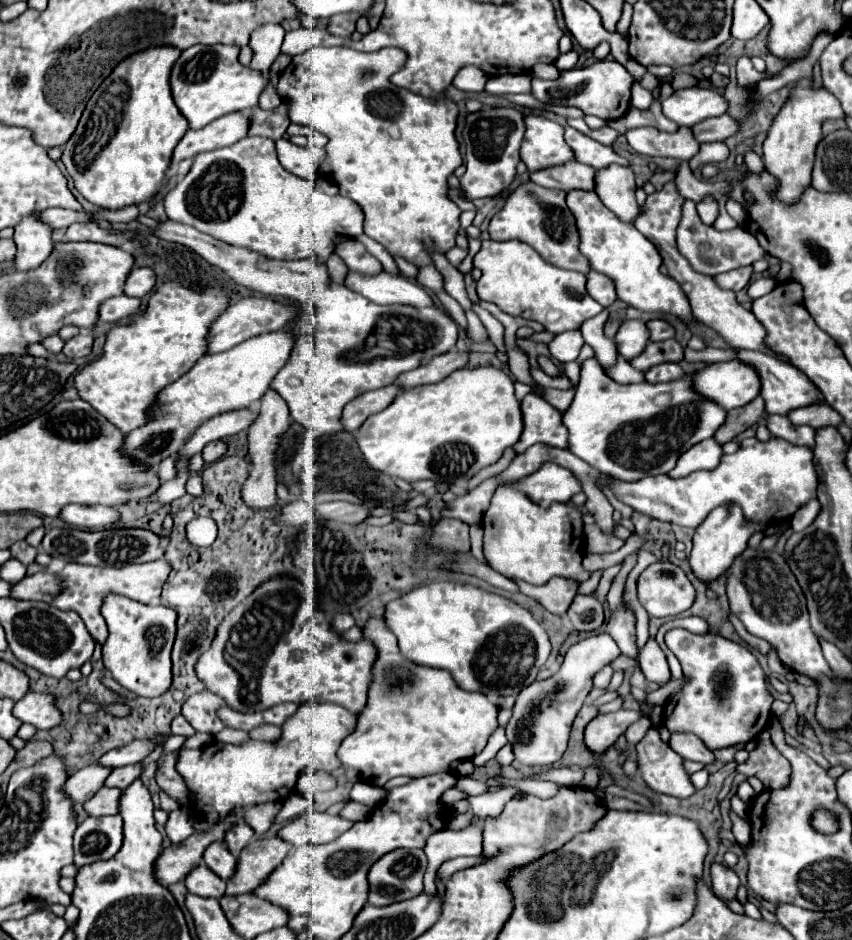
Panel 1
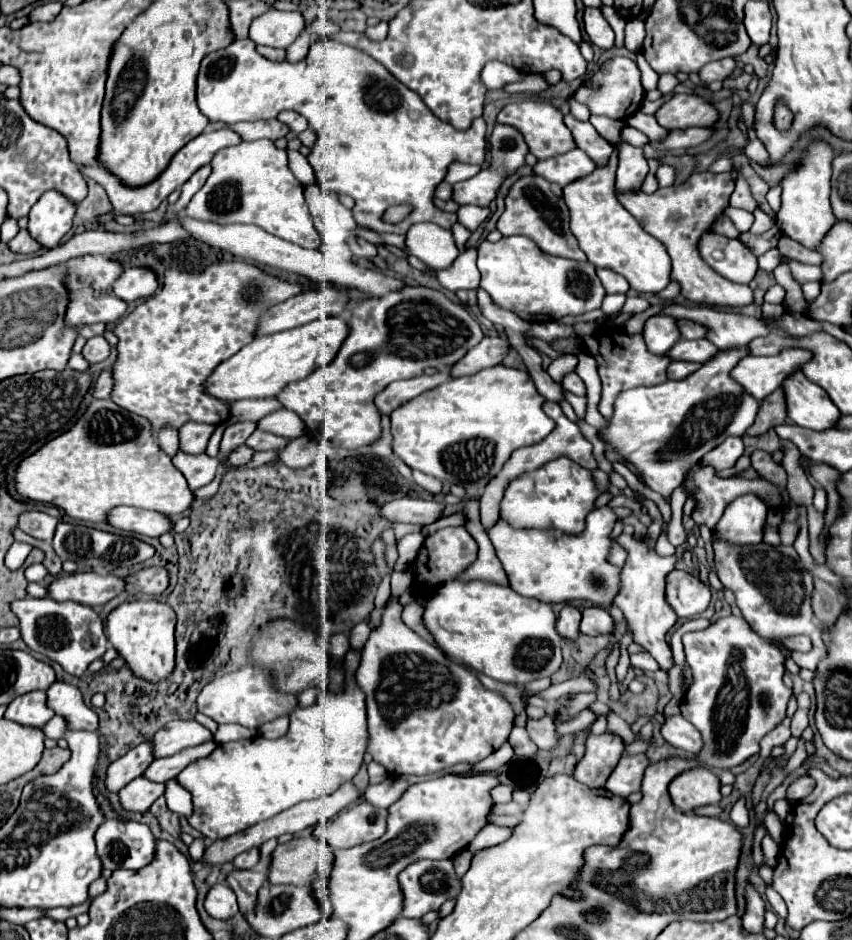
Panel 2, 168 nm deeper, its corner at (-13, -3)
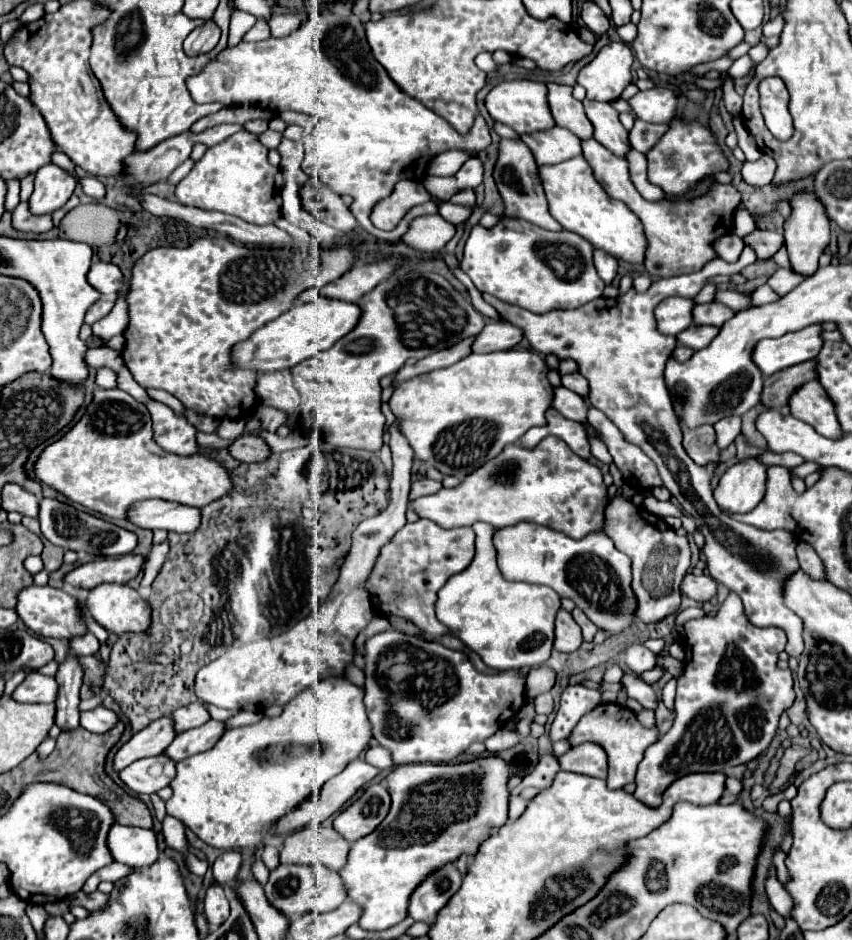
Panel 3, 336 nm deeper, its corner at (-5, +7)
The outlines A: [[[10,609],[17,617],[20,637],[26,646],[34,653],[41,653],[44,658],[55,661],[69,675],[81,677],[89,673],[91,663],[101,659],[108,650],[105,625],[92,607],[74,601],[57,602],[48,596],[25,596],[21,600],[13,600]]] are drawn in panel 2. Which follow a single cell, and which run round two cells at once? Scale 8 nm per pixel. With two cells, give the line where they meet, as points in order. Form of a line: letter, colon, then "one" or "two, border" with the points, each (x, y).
A: one

